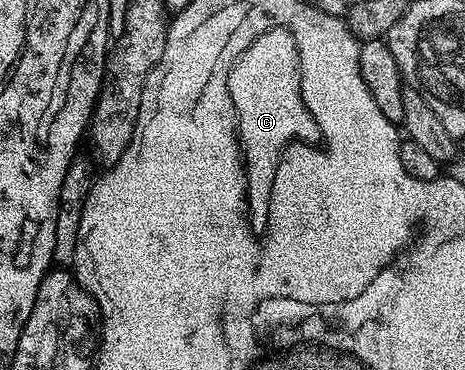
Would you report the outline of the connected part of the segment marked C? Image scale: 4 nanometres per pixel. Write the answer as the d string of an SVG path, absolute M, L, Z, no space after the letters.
M283 28L270 29L244 50L229 74L229 94L239 119L239 142L247 174L249 219L255 230L266 229L273 182L283 153L296 142L320 139L313 114L303 112L303 104L299 104L299 91L303 88L299 76L295 76L295 46Z

